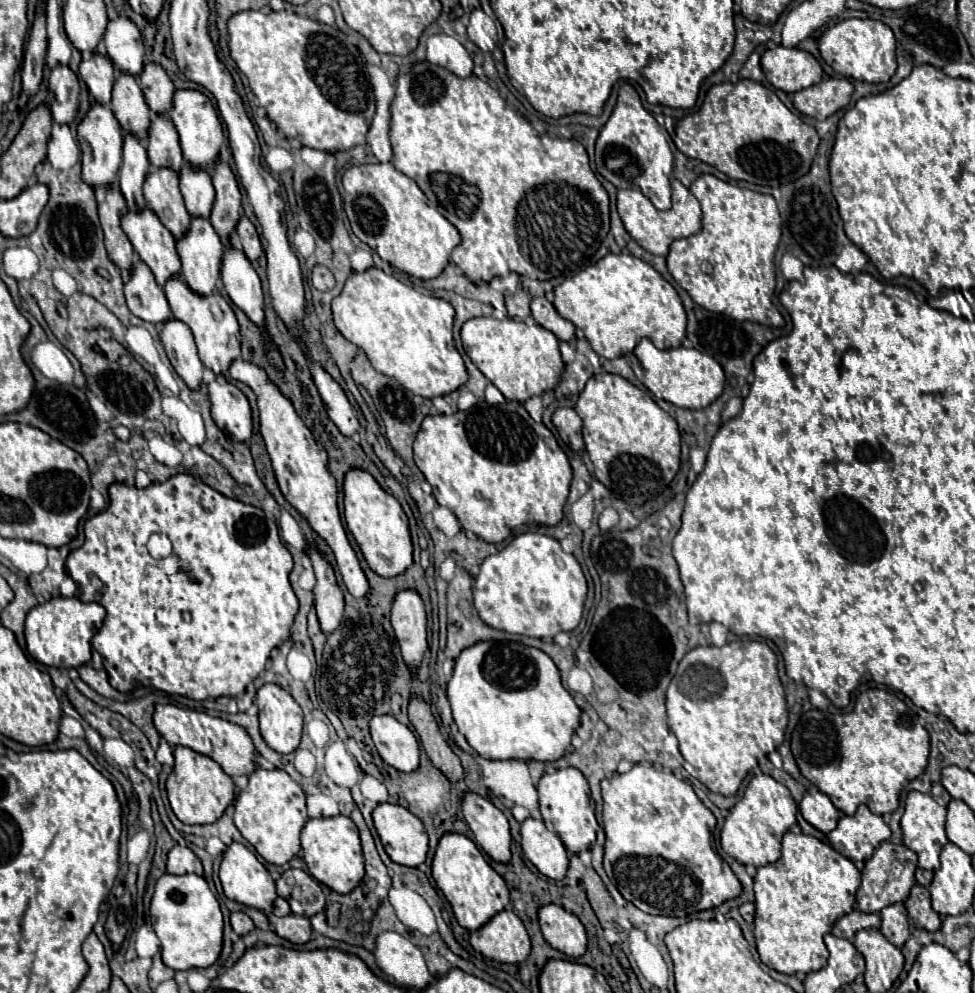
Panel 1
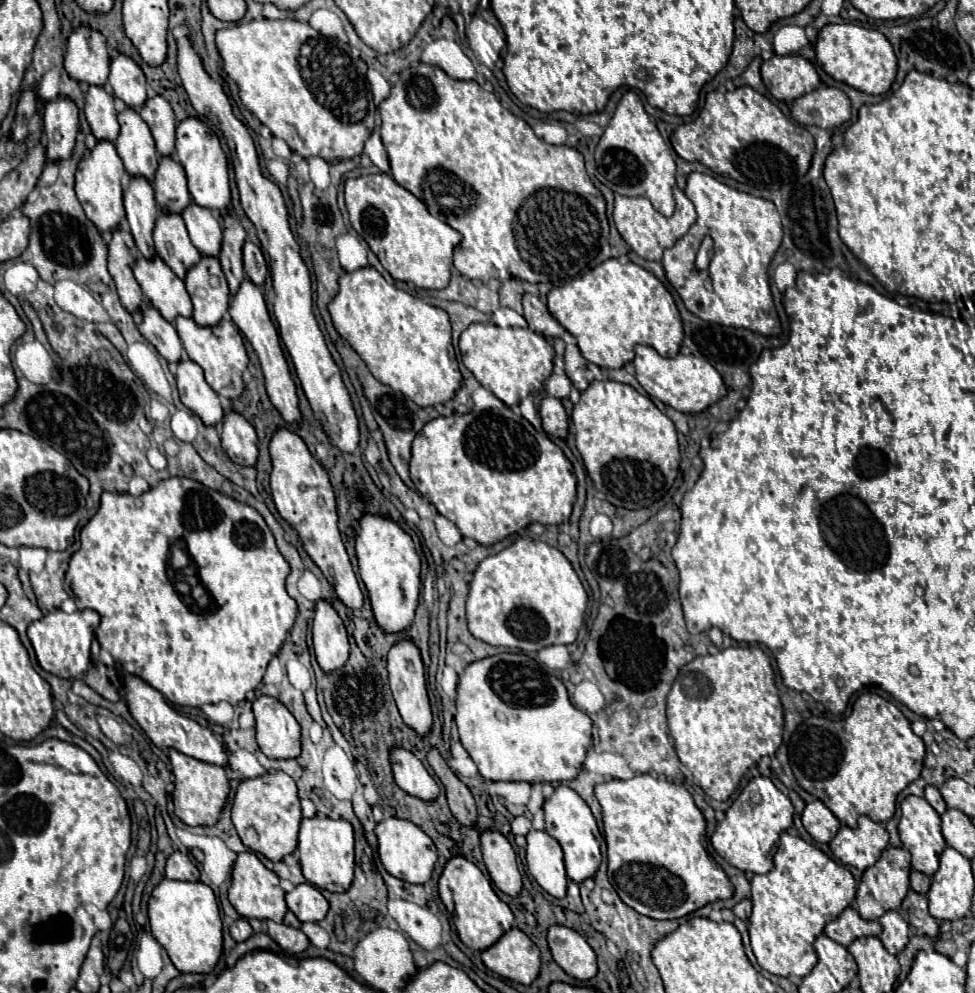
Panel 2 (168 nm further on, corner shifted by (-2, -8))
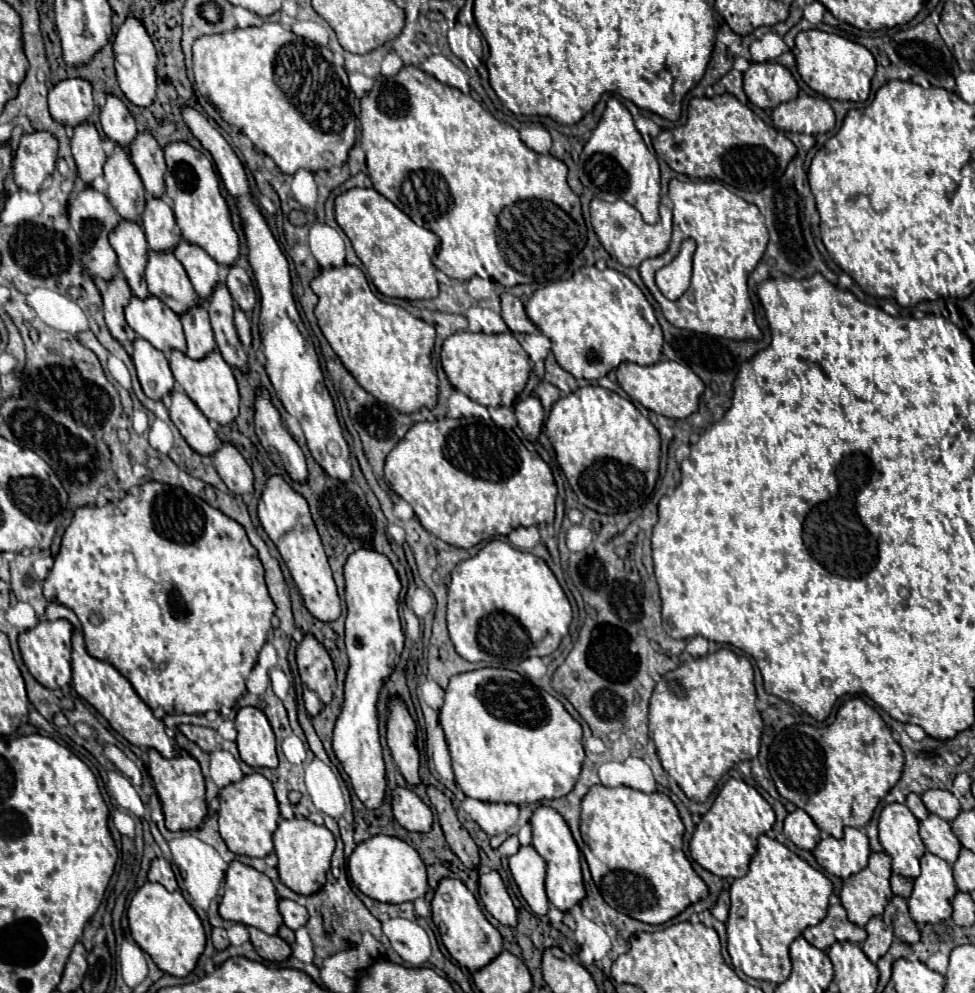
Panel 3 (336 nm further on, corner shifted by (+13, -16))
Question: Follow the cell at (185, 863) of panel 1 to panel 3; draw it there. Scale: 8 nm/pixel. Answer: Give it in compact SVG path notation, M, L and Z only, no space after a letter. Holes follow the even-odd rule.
M154 858L154 860L152 860L150 870L148 870L148 880L162 884L162 886L164 886L166 890L170 890L170 892L178 890L174 872L172 872L172 868L170 868L170 862L164 860L164 858Z

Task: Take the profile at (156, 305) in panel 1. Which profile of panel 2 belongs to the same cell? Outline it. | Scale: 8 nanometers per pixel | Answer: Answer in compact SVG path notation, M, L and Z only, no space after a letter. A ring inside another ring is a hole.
M151 304L143 308L141 312L141 322L137 324L139 332L157 348L157 352L167 360L167 362L179 362L183 356L181 350L181 340L173 324L167 324Z

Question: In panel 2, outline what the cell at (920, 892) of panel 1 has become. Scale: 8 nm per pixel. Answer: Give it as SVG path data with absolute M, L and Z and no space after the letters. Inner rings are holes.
M909 890L909 894L901 904L899 914L907 920L913 934L925 934L925 936L939 934L939 924L927 910L927 896Z

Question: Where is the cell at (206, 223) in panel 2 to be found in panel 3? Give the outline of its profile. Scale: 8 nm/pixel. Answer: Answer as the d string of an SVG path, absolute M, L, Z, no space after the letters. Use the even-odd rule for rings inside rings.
M180 240L178 248L174 250L174 256L184 266L198 296L208 302L208 296L212 296L212 288L216 288L216 284L220 284L218 264L202 248L192 246L184 240Z

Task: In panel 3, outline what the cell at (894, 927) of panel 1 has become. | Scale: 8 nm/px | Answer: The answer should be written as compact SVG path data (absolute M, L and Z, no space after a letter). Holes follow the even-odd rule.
M872 918L866 924L866 932L868 932L868 938L862 944L862 950L872 962L878 962L892 944L892 930L882 922L882 918Z

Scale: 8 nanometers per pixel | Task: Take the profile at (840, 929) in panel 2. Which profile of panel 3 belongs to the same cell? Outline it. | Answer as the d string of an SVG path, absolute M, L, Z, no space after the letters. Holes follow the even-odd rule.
M834 904L834 906L828 908L826 918L816 926L806 928L802 932L802 936L812 946L816 946L820 950L828 950L834 942L842 942L842 940L862 944L866 940L866 930L856 926L856 924L852 924L846 918L846 912L844 912L842 904Z

